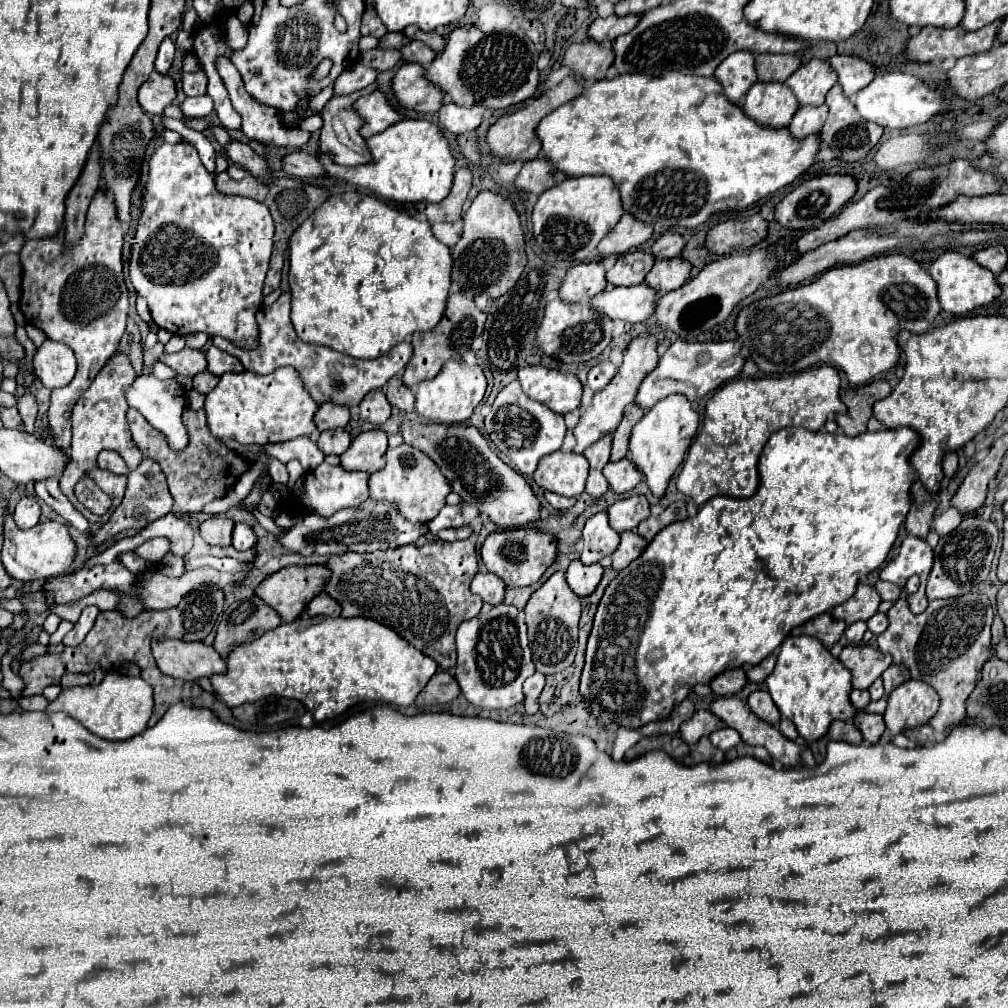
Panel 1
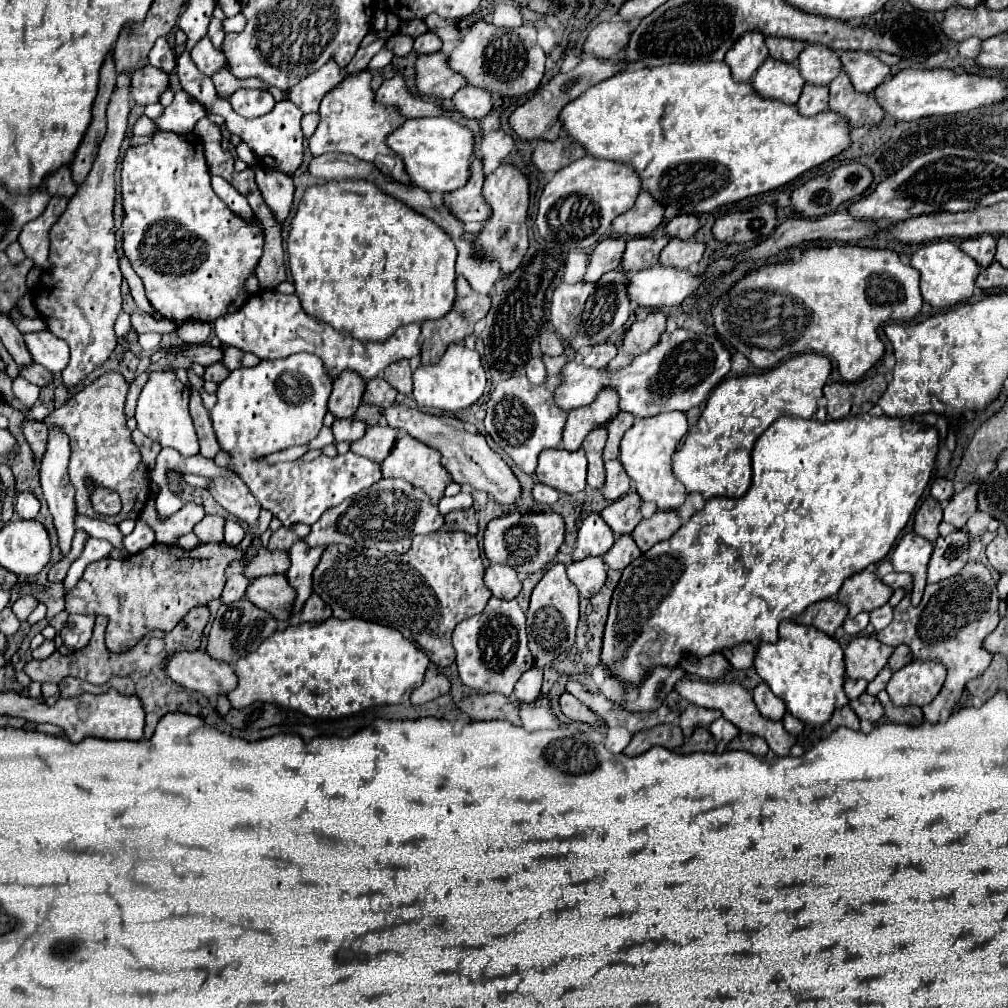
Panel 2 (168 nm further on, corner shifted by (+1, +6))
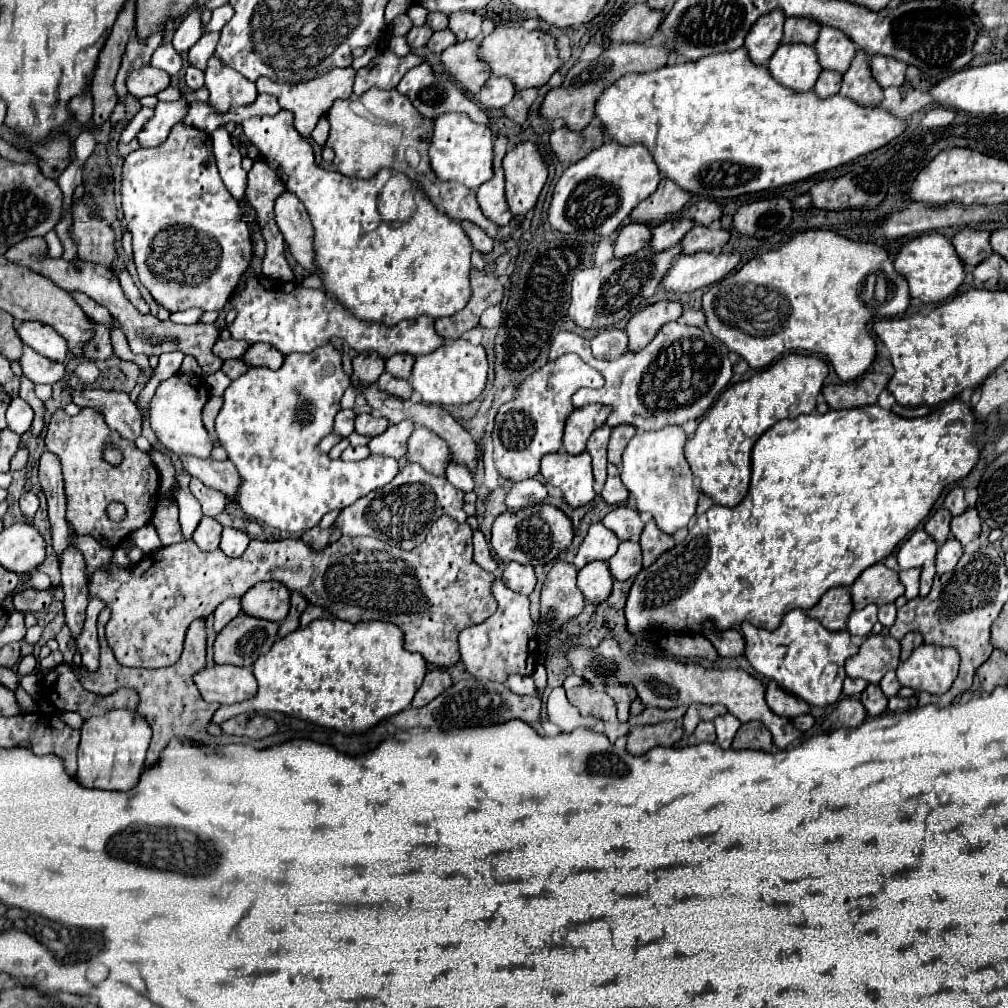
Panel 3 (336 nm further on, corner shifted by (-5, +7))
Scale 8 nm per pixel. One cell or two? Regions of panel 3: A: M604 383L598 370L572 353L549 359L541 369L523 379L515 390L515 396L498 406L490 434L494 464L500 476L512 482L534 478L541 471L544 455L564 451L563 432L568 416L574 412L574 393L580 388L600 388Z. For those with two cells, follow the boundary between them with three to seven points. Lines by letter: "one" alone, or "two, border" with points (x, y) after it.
A: one

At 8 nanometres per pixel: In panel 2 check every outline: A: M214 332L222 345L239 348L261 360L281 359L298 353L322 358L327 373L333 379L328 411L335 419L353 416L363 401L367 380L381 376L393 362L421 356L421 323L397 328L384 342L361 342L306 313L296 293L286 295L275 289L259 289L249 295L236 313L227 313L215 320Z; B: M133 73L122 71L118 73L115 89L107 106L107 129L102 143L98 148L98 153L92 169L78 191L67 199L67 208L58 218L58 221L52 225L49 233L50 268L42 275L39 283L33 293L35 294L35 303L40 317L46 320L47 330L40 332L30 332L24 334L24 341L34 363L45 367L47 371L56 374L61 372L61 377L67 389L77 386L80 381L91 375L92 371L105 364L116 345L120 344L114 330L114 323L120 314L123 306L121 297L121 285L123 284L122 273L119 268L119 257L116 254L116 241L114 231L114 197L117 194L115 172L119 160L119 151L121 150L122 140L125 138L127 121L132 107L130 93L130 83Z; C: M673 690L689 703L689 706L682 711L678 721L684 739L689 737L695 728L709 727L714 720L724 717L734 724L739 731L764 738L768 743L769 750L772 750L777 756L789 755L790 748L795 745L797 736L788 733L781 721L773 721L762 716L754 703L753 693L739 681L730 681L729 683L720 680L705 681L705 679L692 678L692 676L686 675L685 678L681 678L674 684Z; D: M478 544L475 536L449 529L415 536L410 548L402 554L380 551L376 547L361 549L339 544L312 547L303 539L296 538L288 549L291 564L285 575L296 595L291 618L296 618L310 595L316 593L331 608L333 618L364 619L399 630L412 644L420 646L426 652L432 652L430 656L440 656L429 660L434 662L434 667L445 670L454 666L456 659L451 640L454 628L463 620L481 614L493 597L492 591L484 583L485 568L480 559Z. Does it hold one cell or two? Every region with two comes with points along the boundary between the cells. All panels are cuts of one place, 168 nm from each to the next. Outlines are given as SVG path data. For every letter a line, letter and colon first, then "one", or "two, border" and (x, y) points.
A: two, border (333, 379), (343, 370), (348, 369), (353, 370), (365, 381)
B: two, border (47, 330), (49, 329), (57, 335), (68, 346), (68, 361), (61, 372)
C: two, border (689, 703), (716, 709), (722, 716)
D: two, border (325, 547), (311, 573), (313, 592)

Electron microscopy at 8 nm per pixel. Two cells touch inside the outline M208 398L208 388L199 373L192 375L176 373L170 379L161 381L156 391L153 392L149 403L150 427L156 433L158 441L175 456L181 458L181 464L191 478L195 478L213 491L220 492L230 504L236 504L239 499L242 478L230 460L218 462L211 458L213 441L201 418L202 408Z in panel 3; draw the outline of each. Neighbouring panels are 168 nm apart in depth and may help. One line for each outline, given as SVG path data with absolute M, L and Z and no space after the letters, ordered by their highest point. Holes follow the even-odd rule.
M176 373L170 379L164 379L158 385L150 401L150 427L156 433L158 441L179 458L193 456L197 459L211 457L213 441L207 433L201 418L201 411L209 391L199 373L185 375Z
M193 456L181 458L181 464L191 478L195 478L205 487L220 492L230 504L236 504L242 486L242 478L236 466L230 460L218 462L211 457L197 459Z

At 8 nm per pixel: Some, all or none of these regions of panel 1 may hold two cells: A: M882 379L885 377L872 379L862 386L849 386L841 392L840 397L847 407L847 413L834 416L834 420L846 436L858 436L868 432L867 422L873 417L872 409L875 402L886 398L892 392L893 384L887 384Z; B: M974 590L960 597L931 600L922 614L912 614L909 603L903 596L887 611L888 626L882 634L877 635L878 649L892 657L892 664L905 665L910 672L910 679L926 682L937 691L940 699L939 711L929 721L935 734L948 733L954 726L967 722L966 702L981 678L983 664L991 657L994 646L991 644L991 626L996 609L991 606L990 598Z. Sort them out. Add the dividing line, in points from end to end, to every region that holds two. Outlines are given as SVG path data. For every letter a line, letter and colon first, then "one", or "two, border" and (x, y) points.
A: one
B: one

